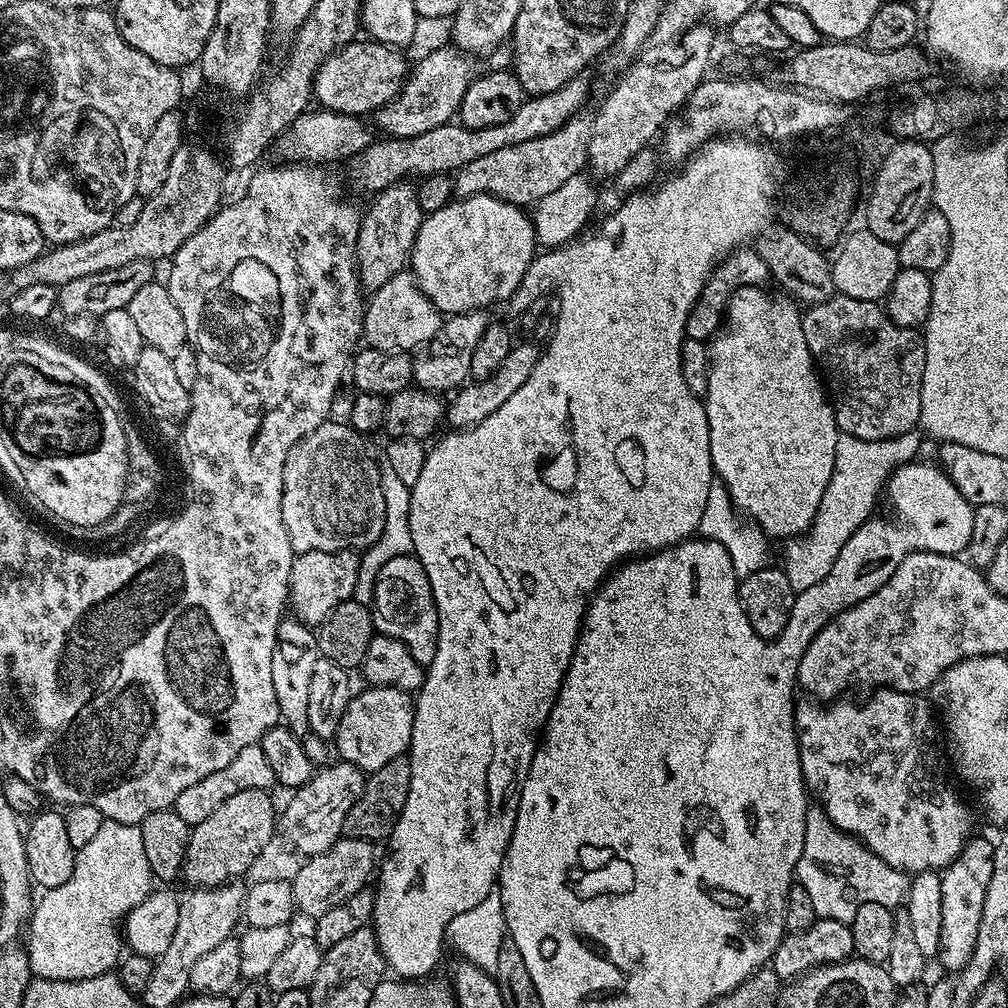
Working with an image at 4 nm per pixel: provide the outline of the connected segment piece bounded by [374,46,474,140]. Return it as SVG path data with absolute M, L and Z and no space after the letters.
M455 46L436 48L428 52L409 71L400 93L374 114L374 124L385 137L405 140L426 134L438 126L449 123L460 111L460 103L474 79L473 57Z

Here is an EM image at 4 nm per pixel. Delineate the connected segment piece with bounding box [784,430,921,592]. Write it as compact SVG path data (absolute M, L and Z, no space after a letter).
M919 431L898 434L885 440L863 440L843 434L836 443L834 458L834 474L830 474L830 486L826 486L826 494L822 494L822 502L818 506L818 514L807 532L799 538L787 541L784 556L788 564L784 568L786 578L790 578L790 586L796 592L806 590L810 586L818 586L826 574L834 566L834 558L842 551L842 546L862 525L873 519L876 499L881 499L885 491L888 477L903 464L911 464L920 452Z

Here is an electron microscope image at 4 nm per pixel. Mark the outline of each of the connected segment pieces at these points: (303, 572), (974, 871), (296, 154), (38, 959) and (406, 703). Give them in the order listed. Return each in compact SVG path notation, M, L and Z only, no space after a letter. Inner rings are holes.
M355 551L346 552L301 552L292 562L292 582L290 585L290 608L295 619L309 626L324 623L342 602L353 599L356 594L360 556Z
M969 839L954 863L943 869L942 882L942 942L938 964L955 974L970 962L974 946L978 942L978 922L982 922L982 902L986 902L986 886L990 886L990 874L994 874L992 859L994 844L990 839Z
M309 110L304 112L274 143L274 151L280 156L281 161L290 164L318 164L331 163L330 160L344 160L347 156L359 157L374 143L374 128L367 119L341 112L327 110ZM316 111L316 112L315 112ZM368 124L369 125L368 125Z
M105 820L94 839L77 851L74 874L35 901L30 917L32 937L26 943L33 977L81 980L112 972L122 956L122 921L153 889L140 825Z
M368 686L365 689L353 695L346 714L342 714L342 722L338 722L334 752L343 763L358 766L365 774L376 774L379 768L407 753L412 741L416 705L409 693L397 688Z

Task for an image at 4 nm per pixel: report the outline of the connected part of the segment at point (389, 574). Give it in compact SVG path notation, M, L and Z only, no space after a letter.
M409 554L390 558L386 566L376 576L376 584L372 588L372 626L379 635L389 636L395 640L400 640L410 654L419 664L427 665L434 662L434 654L438 646L438 610L434 602L434 594L430 590L430 578L426 578L426 570L422 562L416 559L415 555Z

